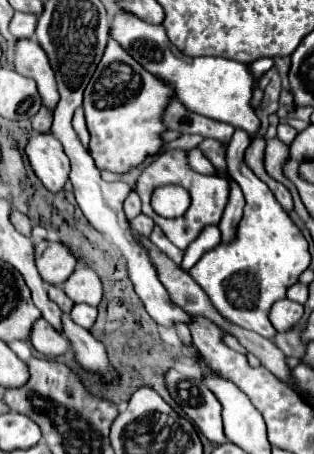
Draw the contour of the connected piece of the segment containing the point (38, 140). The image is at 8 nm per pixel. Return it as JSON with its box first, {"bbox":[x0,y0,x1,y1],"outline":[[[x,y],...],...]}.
{"bbox":[25,133,69,193],"outline":[[[35,133],[29,139],[25,153],[41,183],[51,193],[59,193],[69,179],[69,159],[57,137],[53,137],[51,133]]]}

